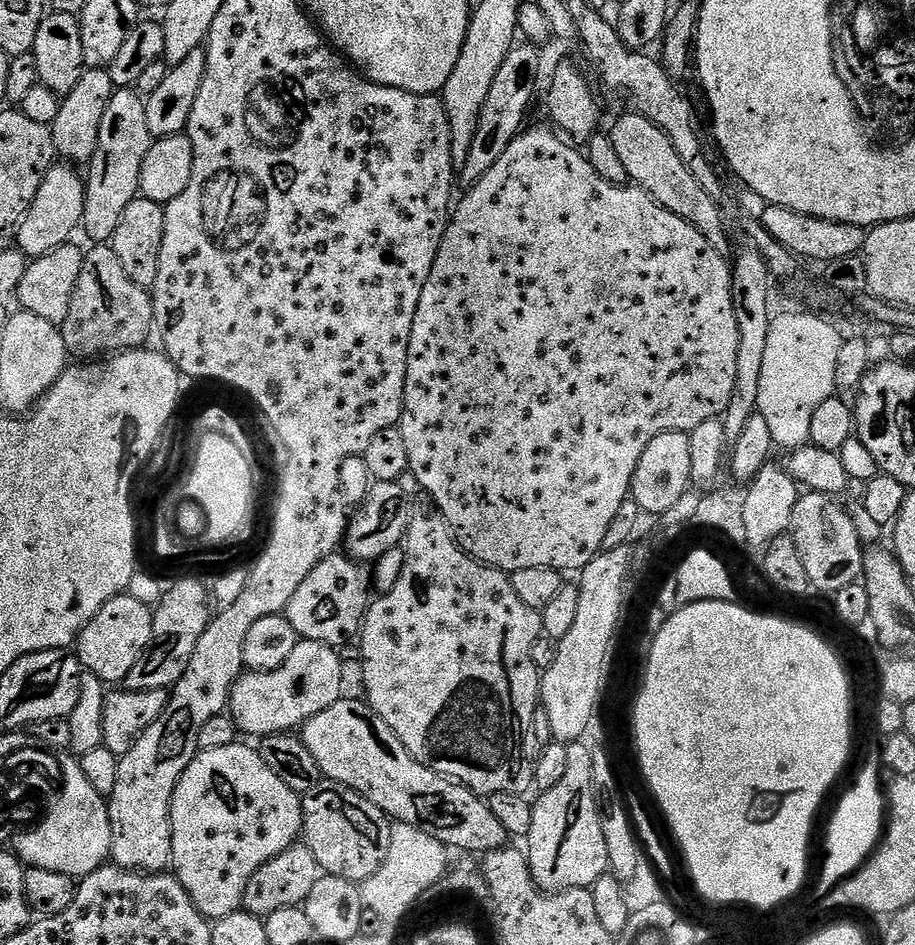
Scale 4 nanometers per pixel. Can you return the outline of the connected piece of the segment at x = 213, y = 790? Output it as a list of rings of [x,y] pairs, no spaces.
[[[243,742],[218,746],[218,750],[201,750],[186,766],[172,799],[171,871],[182,882],[186,894],[209,921],[241,911],[250,878],[266,862],[297,843],[304,830],[304,802],[301,793],[290,790],[266,762],[259,751]]]

